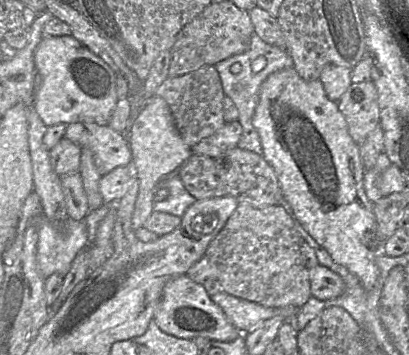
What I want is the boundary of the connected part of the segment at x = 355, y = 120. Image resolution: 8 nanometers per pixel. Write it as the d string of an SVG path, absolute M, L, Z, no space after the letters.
M372 81L352 82L337 106L345 117L351 138L358 145L380 126L378 95Z

